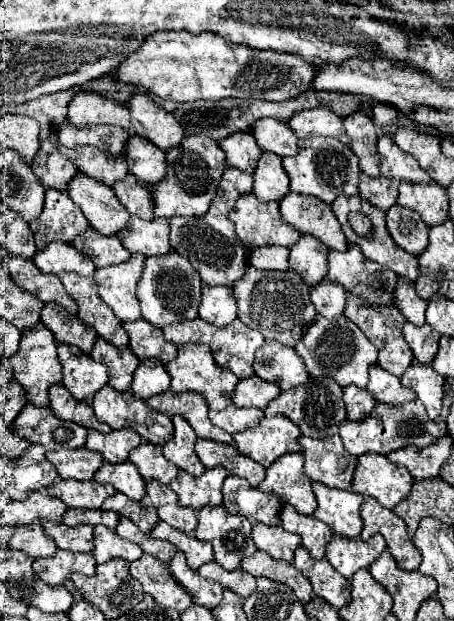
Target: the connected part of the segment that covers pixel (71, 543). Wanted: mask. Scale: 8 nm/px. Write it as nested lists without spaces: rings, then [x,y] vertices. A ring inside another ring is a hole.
[[[42,521],[42,525],[44,525],[46,533],[54,539],[54,543],[64,551],[88,553],[94,549],[92,525],[68,527],[64,523],[52,523],[52,521]]]

